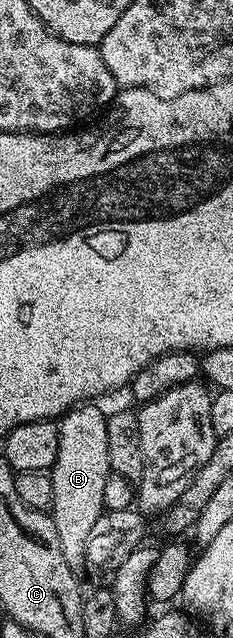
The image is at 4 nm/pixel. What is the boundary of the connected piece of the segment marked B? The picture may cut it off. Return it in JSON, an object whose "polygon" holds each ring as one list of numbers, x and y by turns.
{"polygon":[[92,401,77,405,58,420,58,457,50,472,54,485,50,514,60,534,62,553,70,561,84,559,86,537,94,529,94,521,105,514,103,490,109,475,113,474,110,453,106,453,108,415,96,406]]}

